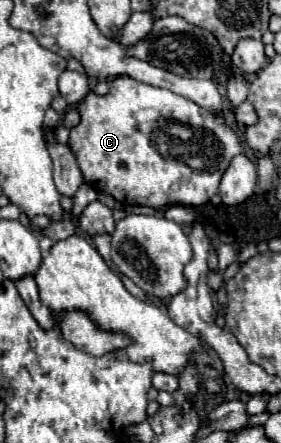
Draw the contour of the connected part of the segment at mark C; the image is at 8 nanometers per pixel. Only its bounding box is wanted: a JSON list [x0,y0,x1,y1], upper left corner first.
[68,76,242,210]

